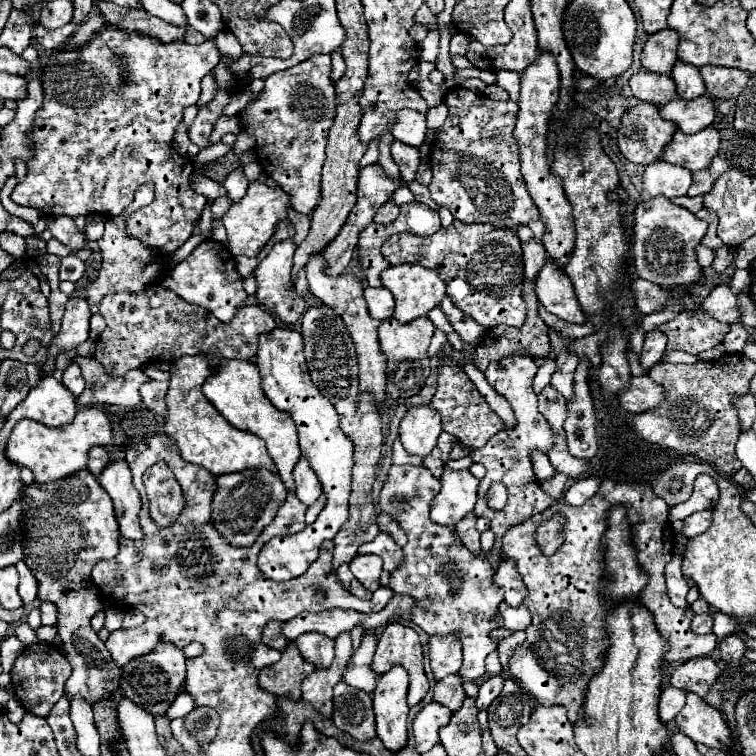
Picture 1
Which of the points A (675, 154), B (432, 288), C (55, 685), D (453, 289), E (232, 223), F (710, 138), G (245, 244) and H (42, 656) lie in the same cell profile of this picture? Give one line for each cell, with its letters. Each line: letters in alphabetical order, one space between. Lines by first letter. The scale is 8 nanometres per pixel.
A F
B
C H
D
E G

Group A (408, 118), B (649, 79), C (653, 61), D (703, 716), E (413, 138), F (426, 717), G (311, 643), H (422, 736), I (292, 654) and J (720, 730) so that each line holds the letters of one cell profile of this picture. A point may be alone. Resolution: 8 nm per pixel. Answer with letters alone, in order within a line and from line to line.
A E
B
C
D J
F H
G
I

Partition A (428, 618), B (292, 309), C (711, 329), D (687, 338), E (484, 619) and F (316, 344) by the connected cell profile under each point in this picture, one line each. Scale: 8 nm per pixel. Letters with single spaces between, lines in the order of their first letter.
A E
B
C D
F

